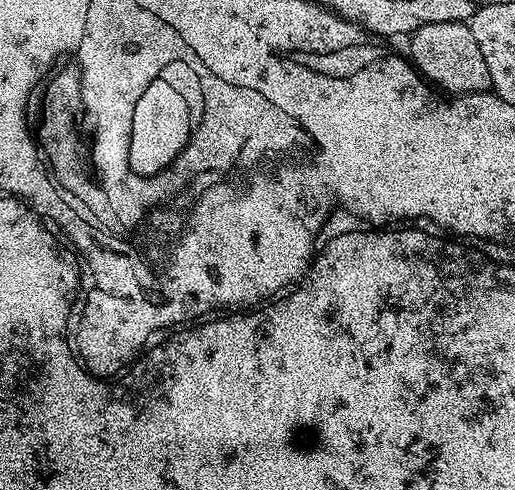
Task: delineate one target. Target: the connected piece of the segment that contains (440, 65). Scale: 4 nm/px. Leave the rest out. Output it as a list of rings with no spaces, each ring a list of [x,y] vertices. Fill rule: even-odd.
[[[435,22],[419,26],[419,30],[415,30],[408,37],[407,43],[407,56],[413,67],[430,85],[436,86],[442,93],[466,96],[492,89],[491,70],[487,70],[483,50],[479,50],[479,42],[475,42],[475,34],[471,34],[468,23]]]

